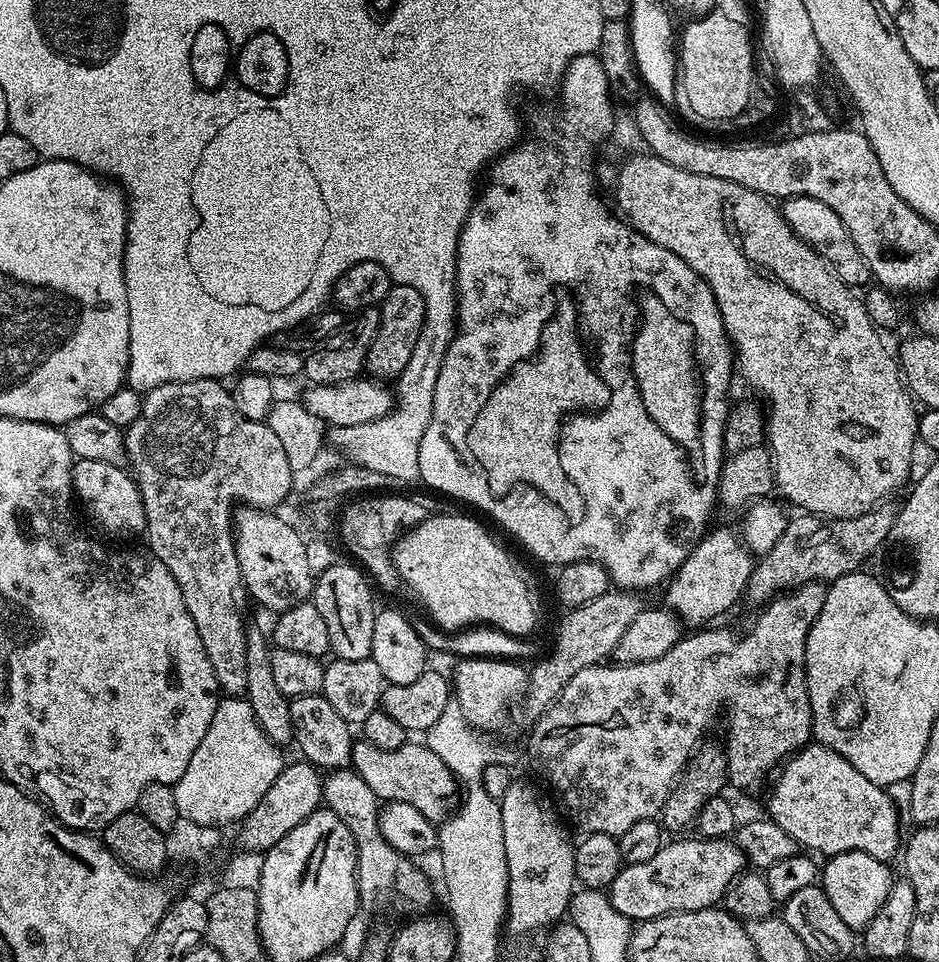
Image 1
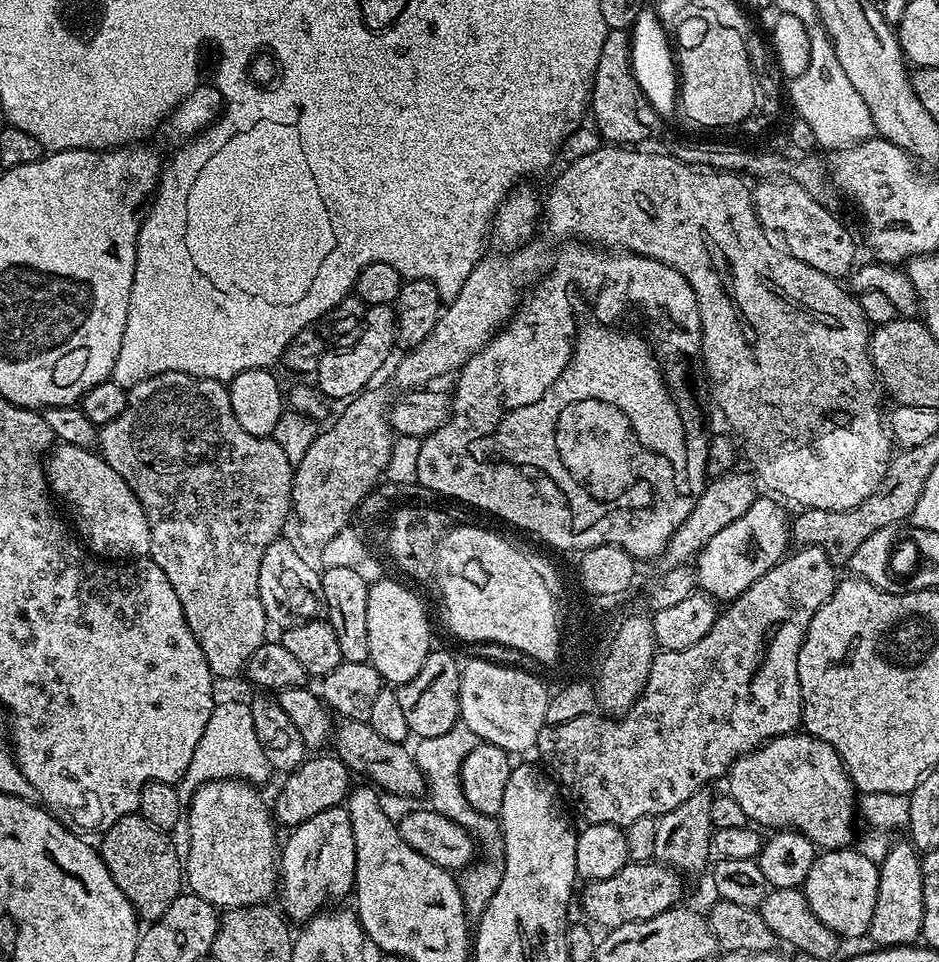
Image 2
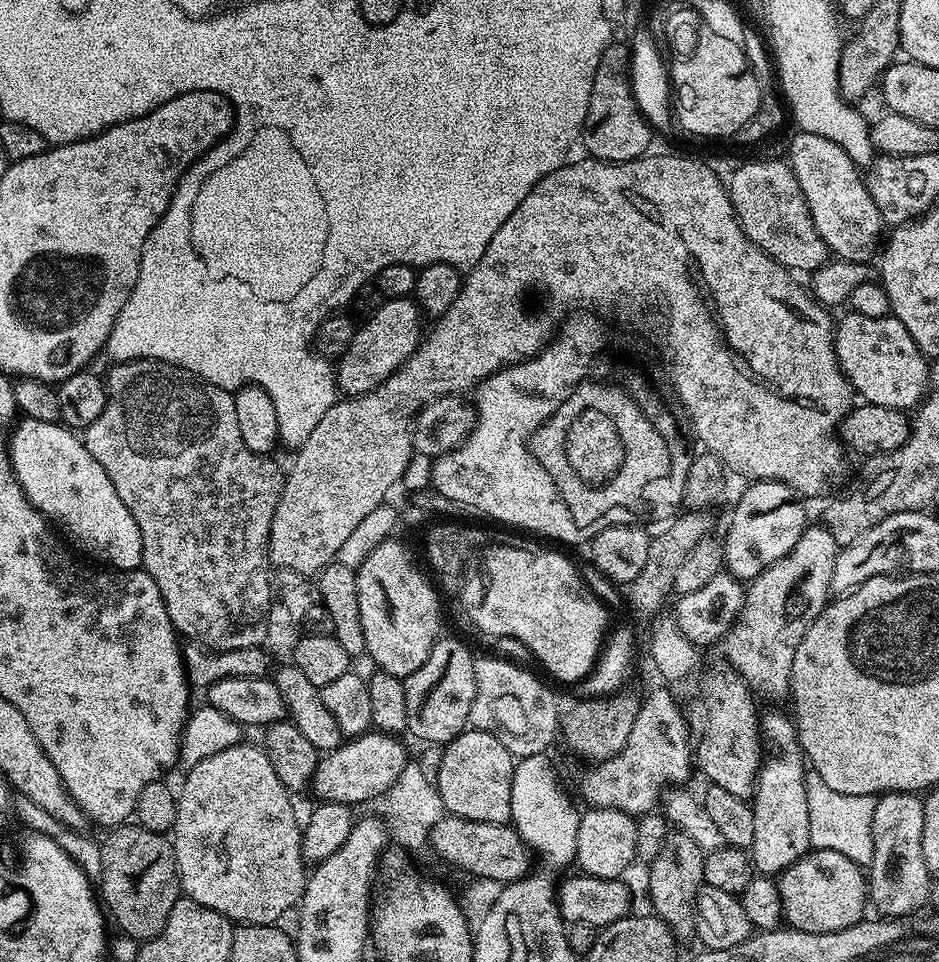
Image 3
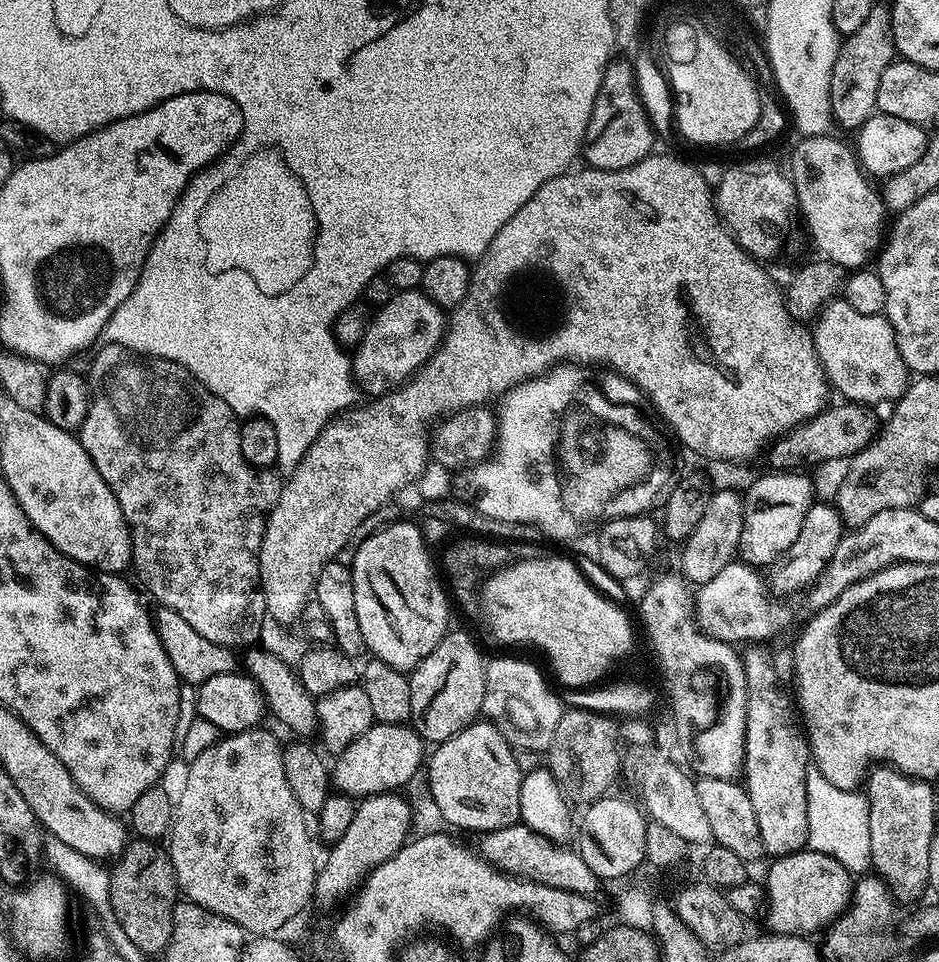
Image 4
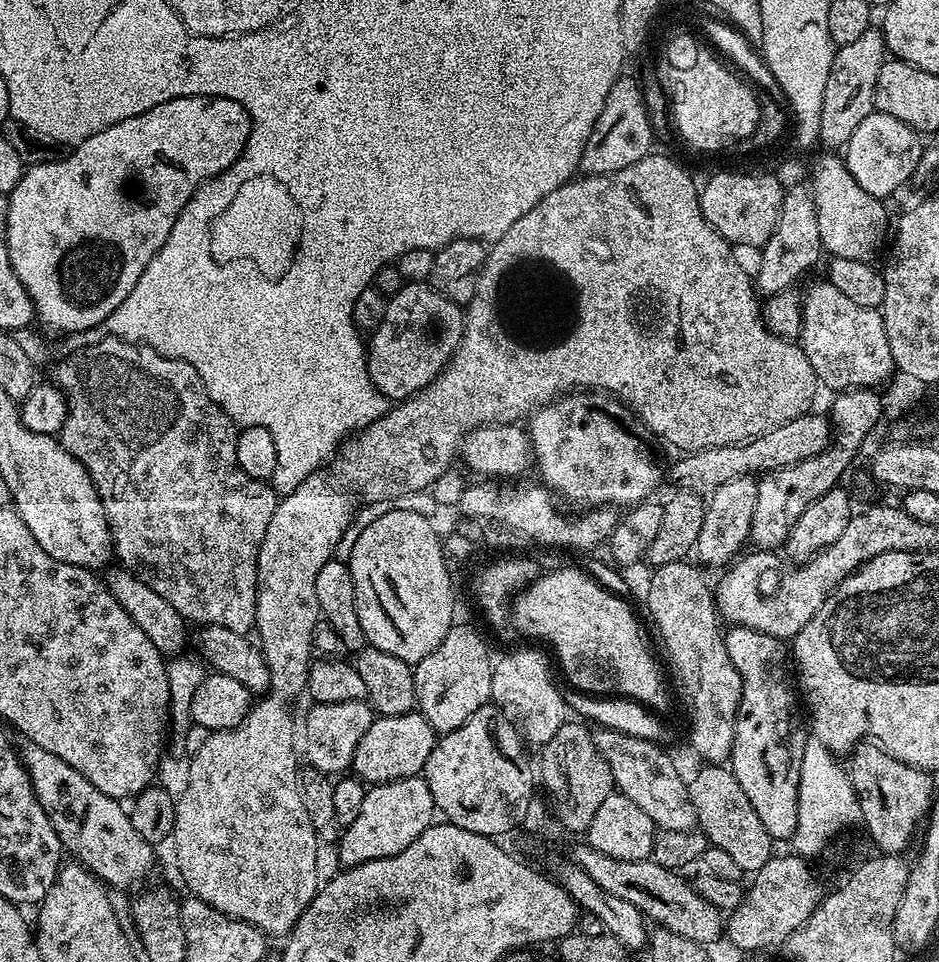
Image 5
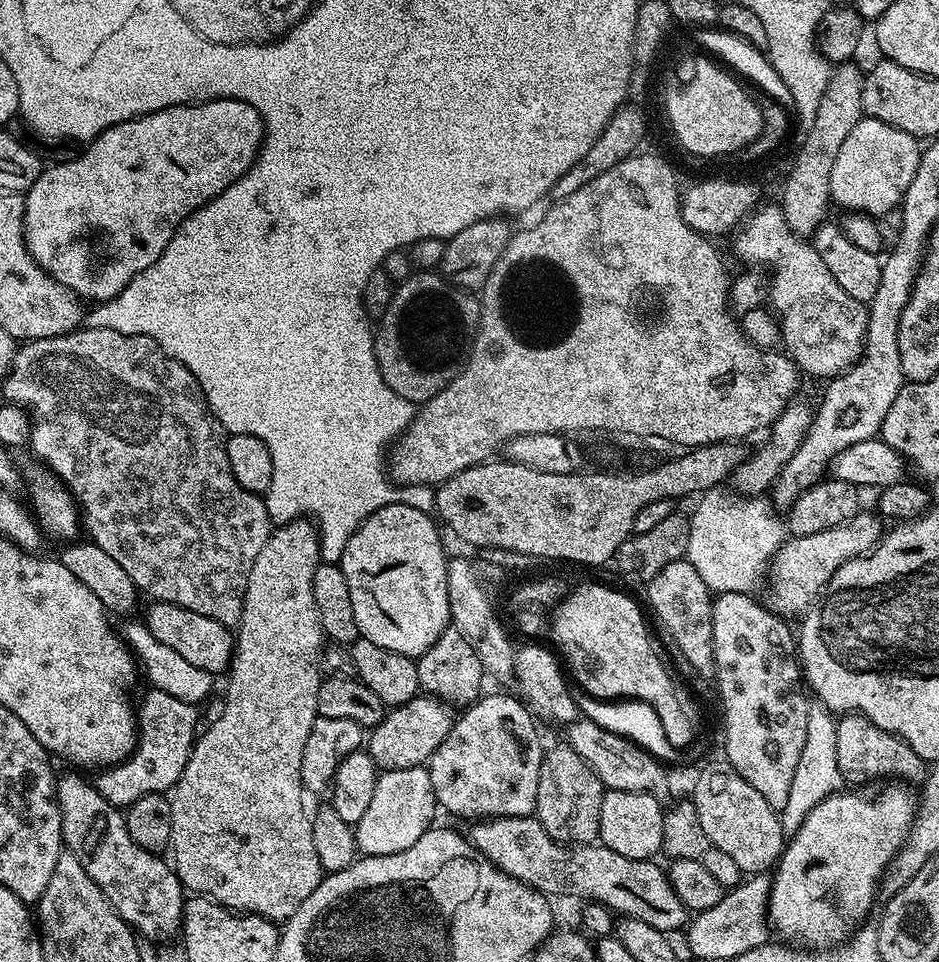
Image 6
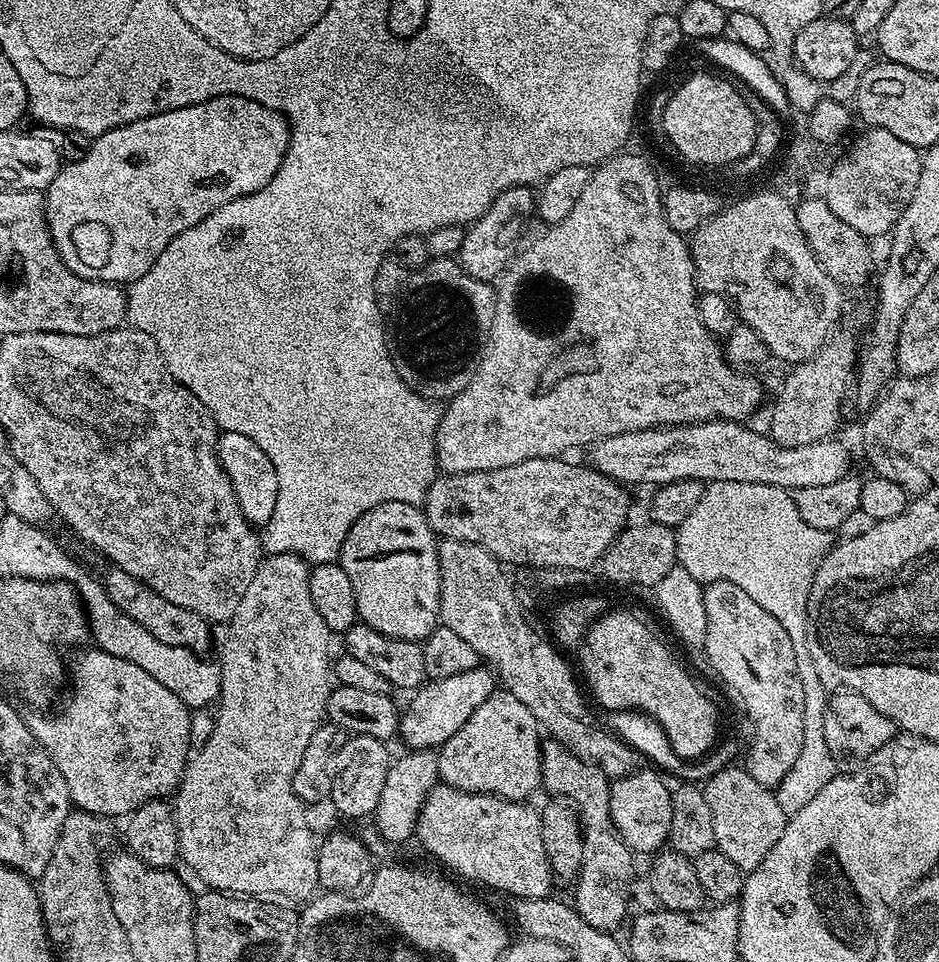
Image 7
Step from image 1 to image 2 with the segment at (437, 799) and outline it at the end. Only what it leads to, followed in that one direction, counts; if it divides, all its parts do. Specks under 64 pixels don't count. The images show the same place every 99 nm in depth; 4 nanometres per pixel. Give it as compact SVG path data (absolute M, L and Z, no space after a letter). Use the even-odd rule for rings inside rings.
M345 720L339 721L340 725L335 725L330 736L331 751L339 758L351 773L360 776L369 776L371 783L375 785L381 793L389 792L392 796L424 796L426 785L424 774L416 764L416 757L411 751L407 752L407 747L398 742L386 742L386 738L381 738L374 731L374 726L370 726L367 720Z

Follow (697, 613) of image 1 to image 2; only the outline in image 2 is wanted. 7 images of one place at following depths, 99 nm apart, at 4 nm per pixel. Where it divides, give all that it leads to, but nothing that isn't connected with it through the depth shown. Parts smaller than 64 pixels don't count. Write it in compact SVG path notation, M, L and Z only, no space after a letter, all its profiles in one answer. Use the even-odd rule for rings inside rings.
M758 498L738 518L738 522L730 522L726 530L718 530L710 542L695 557L694 571L699 591L709 595L717 602L731 602L762 578L778 561L784 559L790 545L790 512L779 499Z

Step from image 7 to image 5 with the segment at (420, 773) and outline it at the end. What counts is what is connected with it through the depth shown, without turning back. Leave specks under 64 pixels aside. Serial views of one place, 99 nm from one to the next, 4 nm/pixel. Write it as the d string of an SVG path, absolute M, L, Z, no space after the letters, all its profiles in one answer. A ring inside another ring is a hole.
M411 776L405 780L391 780L389 784L373 784L367 789L362 798L362 811L358 818L350 822L339 833L338 849L340 860L345 869L365 864L378 858L390 858L414 838L422 835L434 823L434 813L437 811L435 802L432 801L430 786L420 776Z

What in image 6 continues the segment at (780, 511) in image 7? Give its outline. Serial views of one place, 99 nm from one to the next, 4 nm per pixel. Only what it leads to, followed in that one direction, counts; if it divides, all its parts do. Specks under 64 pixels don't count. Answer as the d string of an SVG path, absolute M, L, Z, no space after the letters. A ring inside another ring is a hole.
M709 490L699 497L696 509L690 512L688 529L690 538L688 539L687 560L702 574L702 582L713 593L722 592L747 592L753 591L752 587L767 573L768 566L772 562L772 557L784 544L786 539L786 524L780 520L777 509L773 507L767 499L759 495L741 495L735 491L720 492L724 490ZM816 702L809 707L806 718L806 742L802 745L802 754L798 757L798 766L794 766L794 782L790 782L790 794L786 802L778 809L780 825L785 834L798 831L806 814L818 806L828 796L841 791L842 781L838 770L838 749L834 747L837 717L823 704Z

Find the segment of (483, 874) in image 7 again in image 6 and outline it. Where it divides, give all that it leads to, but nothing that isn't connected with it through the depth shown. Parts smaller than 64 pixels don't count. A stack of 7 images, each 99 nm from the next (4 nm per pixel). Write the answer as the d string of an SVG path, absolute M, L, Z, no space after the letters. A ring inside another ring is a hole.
M535 815L497 816L475 821L466 835L477 850L506 874L518 878L539 892L555 898L565 892L581 896L581 901L603 904L605 908L624 918L641 920L665 934L675 928L683 929L690 919L688 908L674 894L667 871L656 865L655 859L635 860L614 854L605 844L557 844L546 834Z

